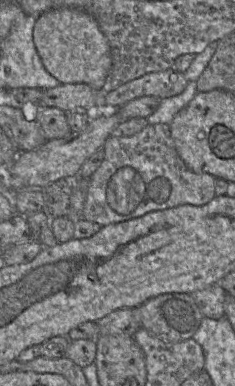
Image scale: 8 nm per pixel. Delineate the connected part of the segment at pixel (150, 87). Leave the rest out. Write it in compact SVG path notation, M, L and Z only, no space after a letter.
M174 68L150 72L115 89L106 88L105 105L120 107L135 98L143 96L161 99L173 97L182 93L187 83L188 80L184 73Z

